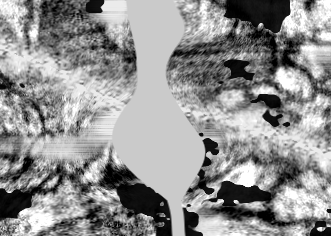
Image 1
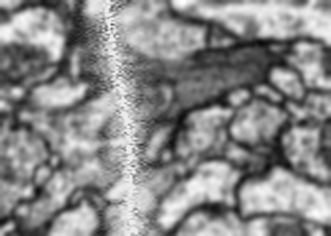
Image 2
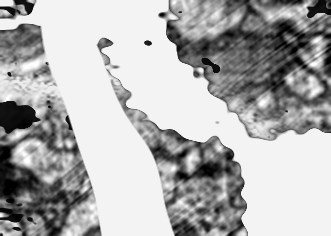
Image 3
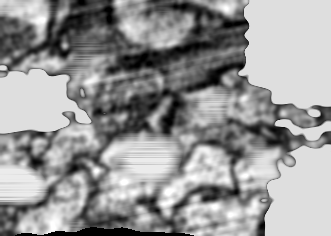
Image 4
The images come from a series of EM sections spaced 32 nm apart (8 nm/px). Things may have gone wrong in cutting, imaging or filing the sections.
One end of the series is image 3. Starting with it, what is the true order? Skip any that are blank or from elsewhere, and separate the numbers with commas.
3, 1, 2, 4

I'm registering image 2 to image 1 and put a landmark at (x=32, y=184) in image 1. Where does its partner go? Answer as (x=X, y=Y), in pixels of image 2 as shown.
(x=55, y=206)

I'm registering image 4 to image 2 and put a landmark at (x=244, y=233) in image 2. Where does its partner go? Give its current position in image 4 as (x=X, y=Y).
(x=245, y=214)

